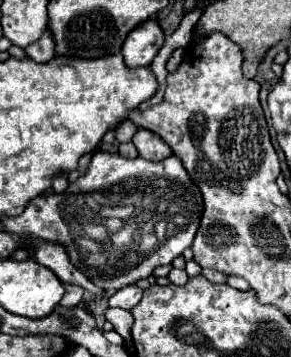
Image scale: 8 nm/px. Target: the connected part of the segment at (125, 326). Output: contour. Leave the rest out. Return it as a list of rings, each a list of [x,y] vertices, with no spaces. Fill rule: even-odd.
[[[109,307],[105,311],[105,319],[115,325],[115,331],[125,339],[131,341],[131,325],[133,325],[133,315],[131,311],[119,309],[119,307]]]

